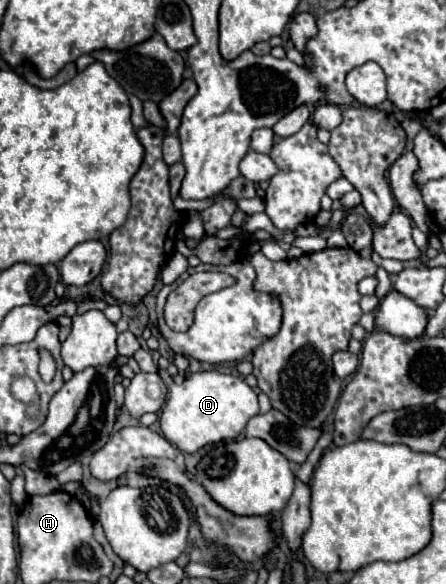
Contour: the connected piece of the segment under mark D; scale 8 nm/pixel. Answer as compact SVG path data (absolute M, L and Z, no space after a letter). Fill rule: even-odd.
M200 370L186 376L180 384L170 384L170 394L160 410L160 428L168 442L182 452L196 452L198 448L222 440L238 438L244 426L260 410L256 392L242 376L232 376L216 370Z

